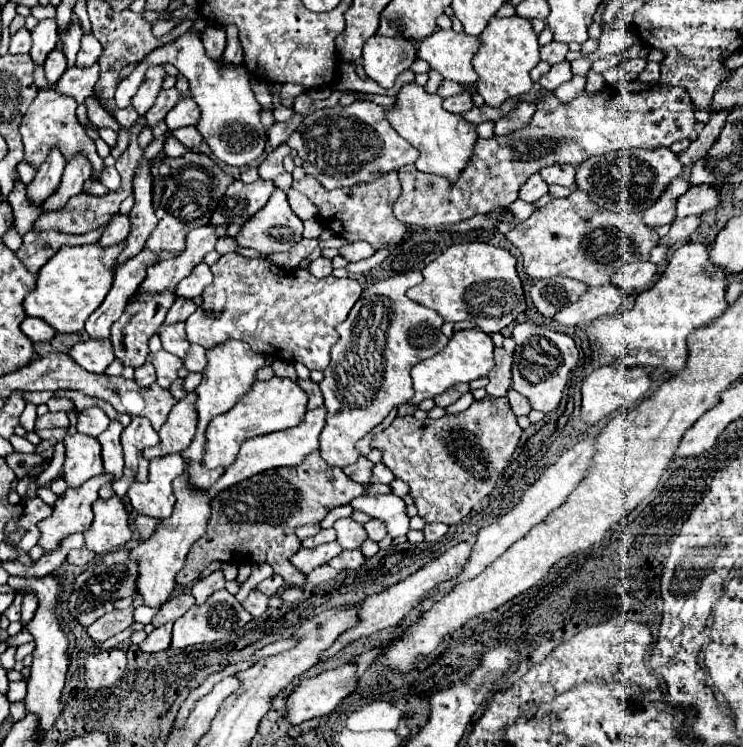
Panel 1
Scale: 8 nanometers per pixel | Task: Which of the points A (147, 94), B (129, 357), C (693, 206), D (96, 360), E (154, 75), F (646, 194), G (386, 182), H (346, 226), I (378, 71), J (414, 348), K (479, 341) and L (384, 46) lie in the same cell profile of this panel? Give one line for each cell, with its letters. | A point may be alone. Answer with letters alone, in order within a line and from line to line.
A E
B
C
D
F
G H
I L
J
K

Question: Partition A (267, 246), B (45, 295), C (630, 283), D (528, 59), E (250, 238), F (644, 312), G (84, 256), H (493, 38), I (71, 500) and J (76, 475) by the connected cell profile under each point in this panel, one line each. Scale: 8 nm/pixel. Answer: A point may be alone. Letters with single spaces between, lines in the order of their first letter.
A E
B G
C
D H
F
I
J

